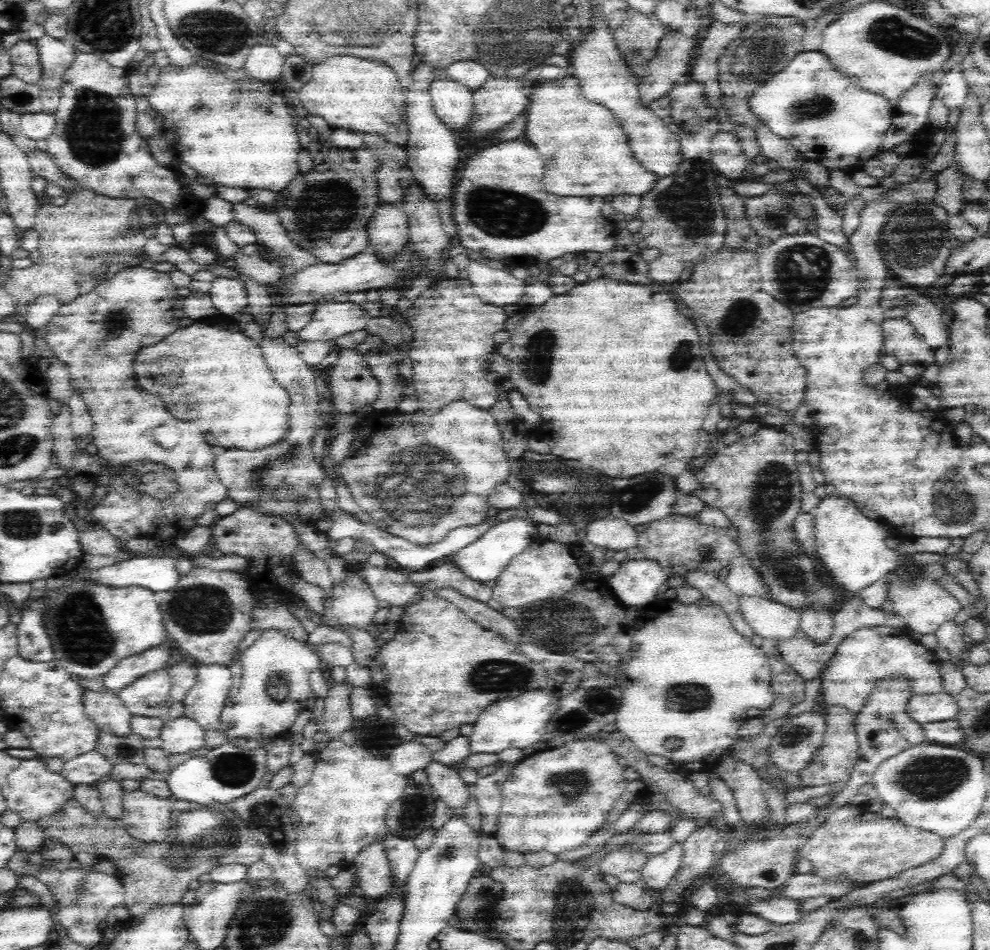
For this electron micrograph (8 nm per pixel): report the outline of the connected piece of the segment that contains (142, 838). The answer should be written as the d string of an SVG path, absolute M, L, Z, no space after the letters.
M138 789L125 793L122 821L128 834L140 842L164 840L172 826L174 802Z

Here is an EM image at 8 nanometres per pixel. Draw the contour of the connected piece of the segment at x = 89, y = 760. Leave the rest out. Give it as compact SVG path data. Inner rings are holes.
M98 751L86 752L64 762L61 775L70 784L93 784L112 772L113 764Z

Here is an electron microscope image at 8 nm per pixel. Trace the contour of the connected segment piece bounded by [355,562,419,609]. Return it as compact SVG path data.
M366 562L358 563L355 570L358 577L370 585L379 601L405 609L416 600L419 590L410 581L408 573L395 571L390 566L376 567Z

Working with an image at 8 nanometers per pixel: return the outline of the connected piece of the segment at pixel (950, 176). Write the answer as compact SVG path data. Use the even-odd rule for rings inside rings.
M954 162L942 172L937 172L935 176L936 194L932 202L946 209L949 217L958 215L967 203L962 195L962 181L959 174L960 168Z

